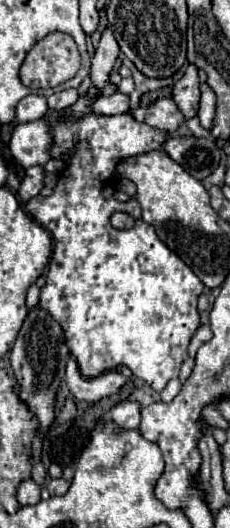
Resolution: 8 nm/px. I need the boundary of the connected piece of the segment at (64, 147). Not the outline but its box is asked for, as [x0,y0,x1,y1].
[24,111,204,391]

